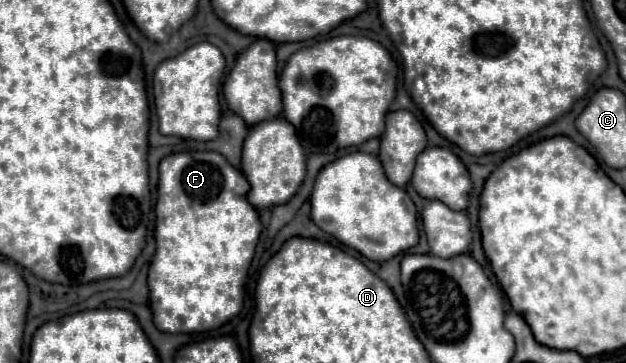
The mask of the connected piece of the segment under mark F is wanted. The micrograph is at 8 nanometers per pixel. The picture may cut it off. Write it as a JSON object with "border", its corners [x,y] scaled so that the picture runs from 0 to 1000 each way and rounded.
{"border":[[[294,416],[268,427],[256,444],[252,471],[249,697],[236,747],[246,895],[268,917],[323,917],[348,906],[387,851],[390,763],[419,636],[409,576],[393,554],[399,510],[390,482],[358,438],[358,427],[339,416]]]}

